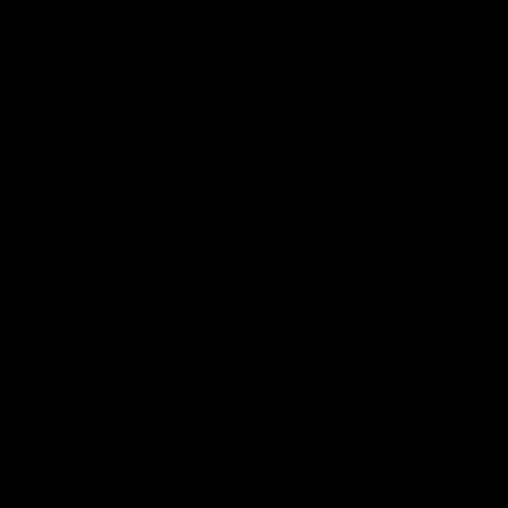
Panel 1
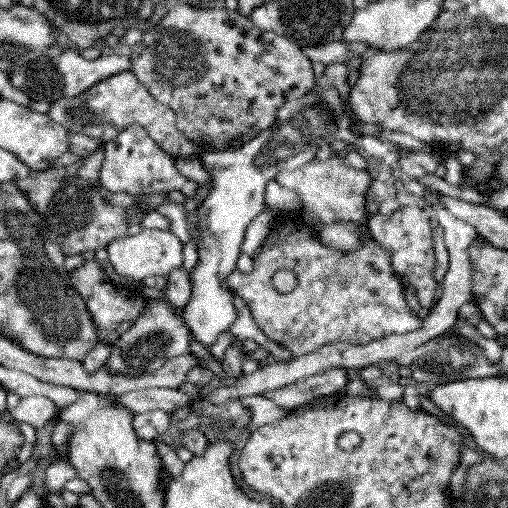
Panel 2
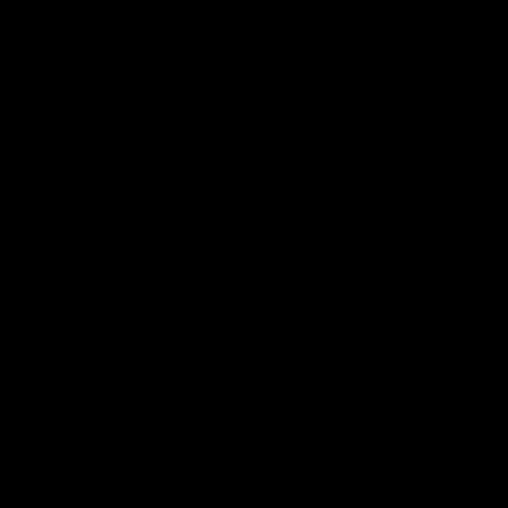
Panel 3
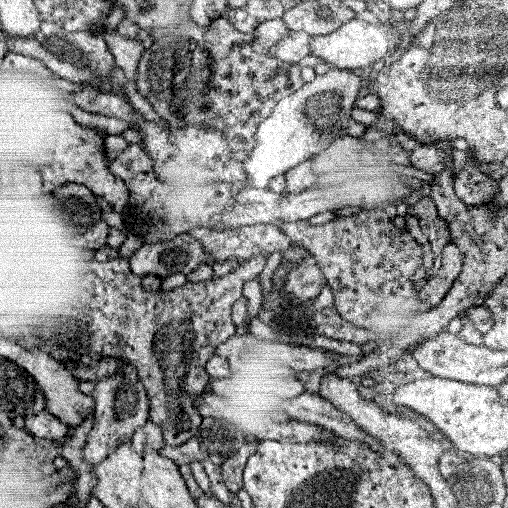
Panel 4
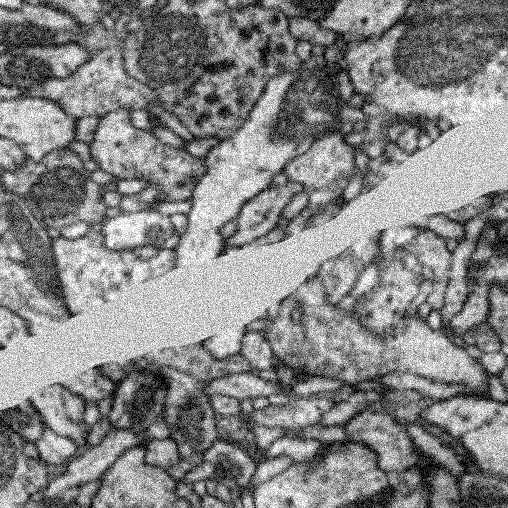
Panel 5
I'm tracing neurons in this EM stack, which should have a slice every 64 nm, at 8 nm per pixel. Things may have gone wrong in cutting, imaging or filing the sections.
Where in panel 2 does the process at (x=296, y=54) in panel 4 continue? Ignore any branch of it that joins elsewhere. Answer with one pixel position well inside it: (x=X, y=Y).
(x=342, y=52)

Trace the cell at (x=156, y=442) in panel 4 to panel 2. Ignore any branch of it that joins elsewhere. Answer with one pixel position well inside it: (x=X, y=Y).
(x=148, y=426)

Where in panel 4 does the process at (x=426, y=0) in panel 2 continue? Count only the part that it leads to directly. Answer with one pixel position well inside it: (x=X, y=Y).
(x=356, y=45)

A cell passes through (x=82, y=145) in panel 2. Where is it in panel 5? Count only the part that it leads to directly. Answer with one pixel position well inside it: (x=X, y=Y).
(x=85, y=129)

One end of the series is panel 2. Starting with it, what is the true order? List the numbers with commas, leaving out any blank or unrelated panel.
2, 5, 4

